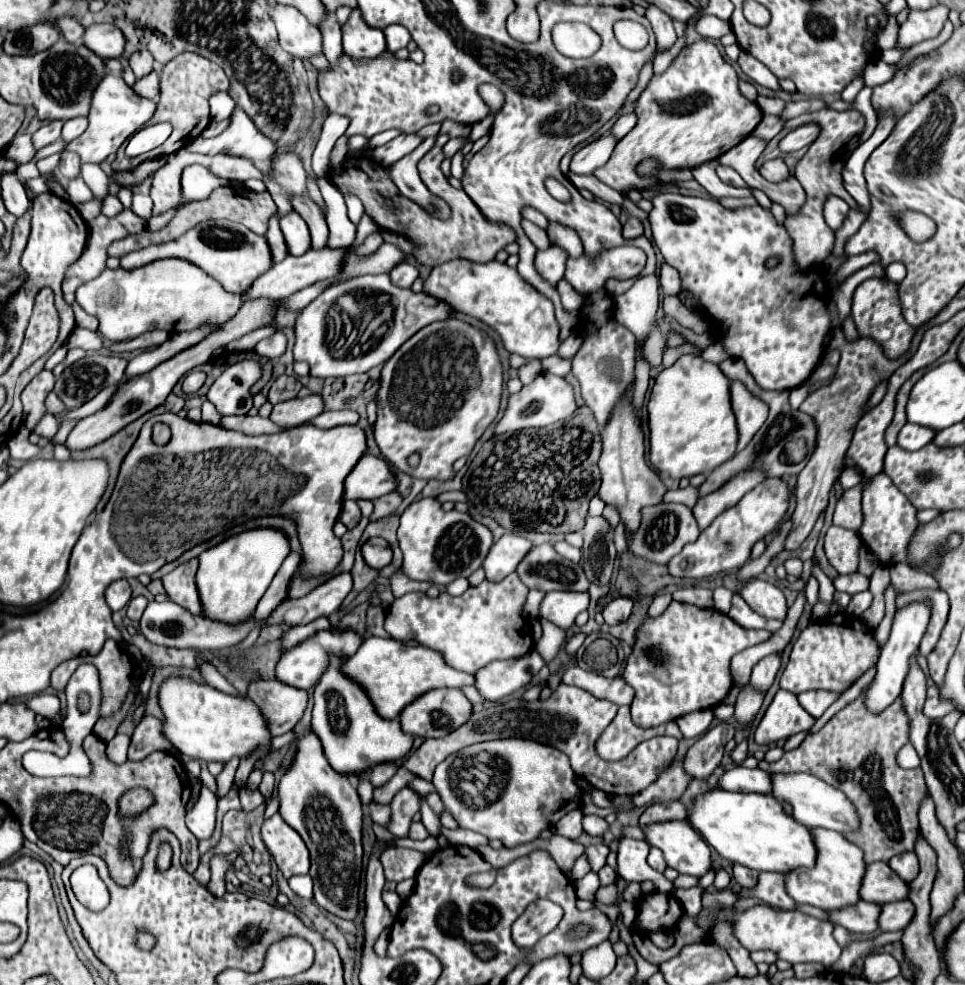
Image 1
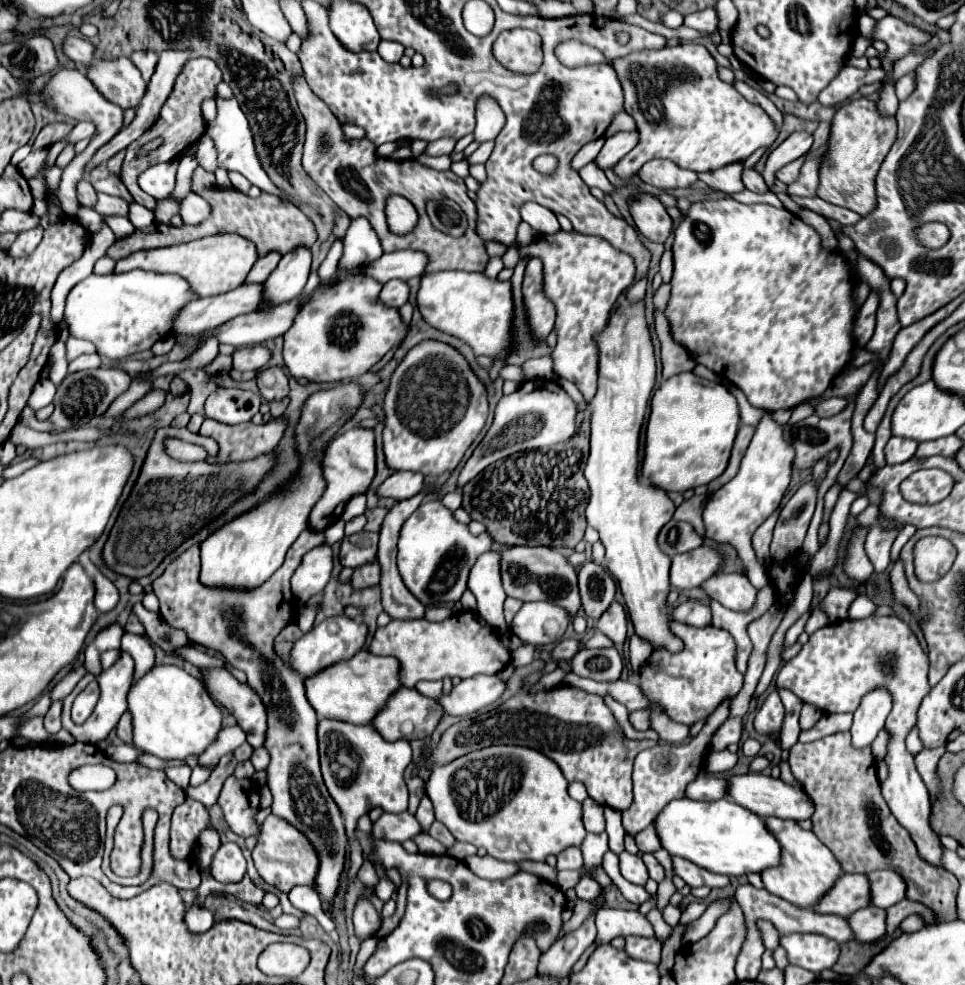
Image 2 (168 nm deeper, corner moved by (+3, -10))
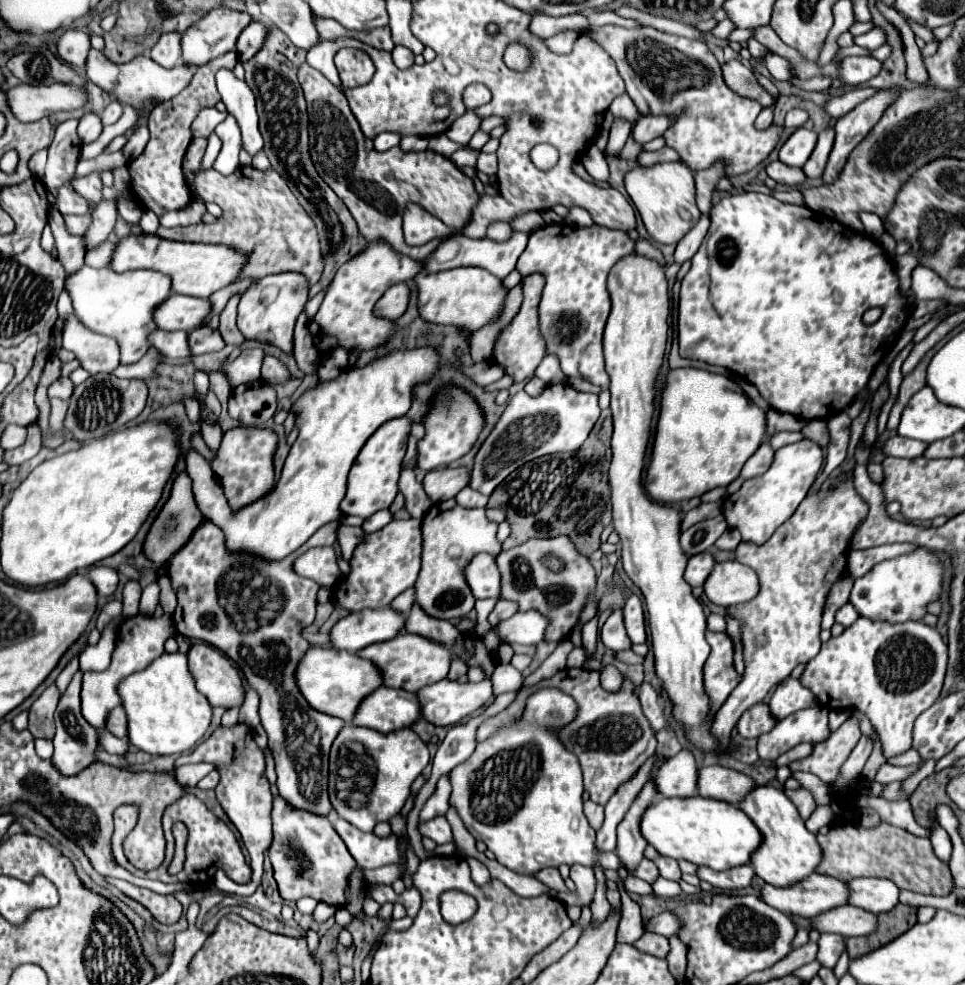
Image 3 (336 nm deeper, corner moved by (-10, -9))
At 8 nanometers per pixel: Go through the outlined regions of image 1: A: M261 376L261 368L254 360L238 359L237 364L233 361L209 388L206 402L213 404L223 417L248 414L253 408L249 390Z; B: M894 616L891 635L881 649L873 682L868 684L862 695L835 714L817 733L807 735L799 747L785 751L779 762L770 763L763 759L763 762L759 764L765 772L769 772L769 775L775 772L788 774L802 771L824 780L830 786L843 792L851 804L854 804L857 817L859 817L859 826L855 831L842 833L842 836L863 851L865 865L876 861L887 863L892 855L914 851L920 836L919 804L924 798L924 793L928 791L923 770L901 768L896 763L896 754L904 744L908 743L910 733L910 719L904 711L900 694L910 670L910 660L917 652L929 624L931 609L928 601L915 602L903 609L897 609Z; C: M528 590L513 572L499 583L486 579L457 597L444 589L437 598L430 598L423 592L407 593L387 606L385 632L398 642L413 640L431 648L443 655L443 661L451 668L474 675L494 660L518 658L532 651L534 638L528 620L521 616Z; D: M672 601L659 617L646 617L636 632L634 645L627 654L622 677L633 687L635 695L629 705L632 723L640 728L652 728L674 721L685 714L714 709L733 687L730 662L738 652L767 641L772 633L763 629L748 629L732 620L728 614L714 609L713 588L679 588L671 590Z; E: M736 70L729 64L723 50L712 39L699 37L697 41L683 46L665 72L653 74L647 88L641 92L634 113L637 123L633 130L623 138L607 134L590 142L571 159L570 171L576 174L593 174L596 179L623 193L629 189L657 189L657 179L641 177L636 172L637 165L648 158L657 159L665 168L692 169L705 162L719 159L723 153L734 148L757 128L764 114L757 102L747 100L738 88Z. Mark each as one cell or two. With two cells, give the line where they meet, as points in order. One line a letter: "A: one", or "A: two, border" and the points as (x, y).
A: one
B: two, border (862, 695), (861, 698), (864, 706), (871, 713), (878, 713), (895, 699), (899, 698)
C: one
D: two, border (672, 601), (675, 600), (698, 607), (713, 609)
E: two, border (620, 139), (615, 145), (612, 154), (593, 173)

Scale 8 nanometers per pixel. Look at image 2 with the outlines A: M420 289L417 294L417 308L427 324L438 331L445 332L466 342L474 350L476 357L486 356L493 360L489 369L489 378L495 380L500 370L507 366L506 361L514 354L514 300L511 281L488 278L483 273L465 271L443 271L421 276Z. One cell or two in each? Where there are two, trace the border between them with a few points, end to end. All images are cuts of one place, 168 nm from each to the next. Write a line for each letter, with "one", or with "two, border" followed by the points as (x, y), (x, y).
A: one

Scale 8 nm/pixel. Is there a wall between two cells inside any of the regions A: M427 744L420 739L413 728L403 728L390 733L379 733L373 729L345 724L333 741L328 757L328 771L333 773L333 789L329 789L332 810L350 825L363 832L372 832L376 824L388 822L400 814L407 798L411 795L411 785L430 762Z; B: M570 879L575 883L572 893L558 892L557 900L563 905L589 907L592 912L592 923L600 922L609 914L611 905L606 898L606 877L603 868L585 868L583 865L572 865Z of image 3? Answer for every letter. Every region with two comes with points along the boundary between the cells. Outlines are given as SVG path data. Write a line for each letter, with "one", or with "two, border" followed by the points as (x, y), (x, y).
A: one
B: two, border (594, 869), (596, 878), (595, 894), (589, 906)

